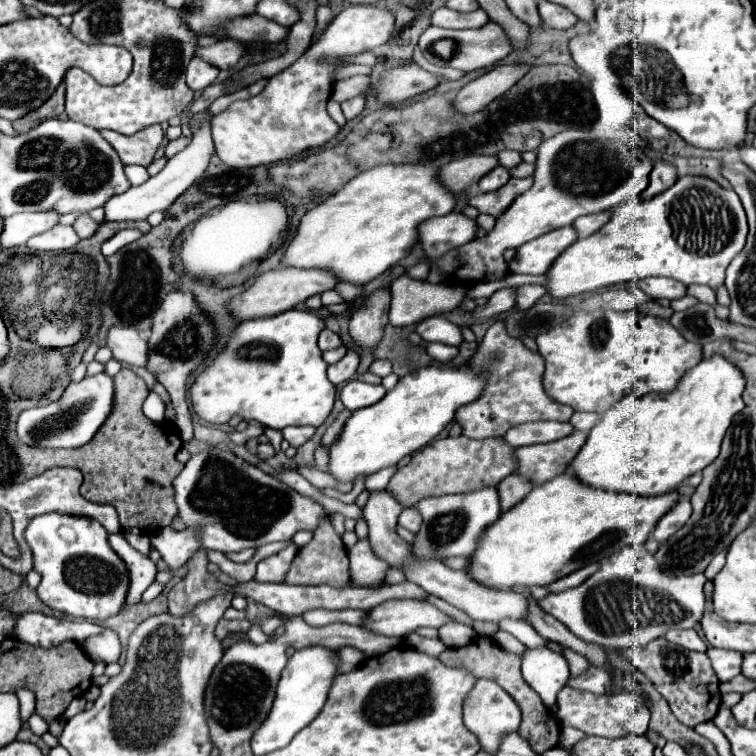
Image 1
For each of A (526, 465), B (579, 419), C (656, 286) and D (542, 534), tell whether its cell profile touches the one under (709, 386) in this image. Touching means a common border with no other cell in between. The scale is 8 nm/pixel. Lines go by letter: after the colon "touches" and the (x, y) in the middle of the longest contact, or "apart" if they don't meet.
A: touches (577, 453)
B: touches (595, 424)
C: apart
D: touches (616, 491)

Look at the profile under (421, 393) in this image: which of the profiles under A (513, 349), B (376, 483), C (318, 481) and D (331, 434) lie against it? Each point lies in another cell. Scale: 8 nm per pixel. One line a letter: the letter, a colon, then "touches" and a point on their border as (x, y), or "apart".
A: touches (479, 394)
B: touches (381, 470)
C: touches (334, 477)
D: touches (341, 429)

